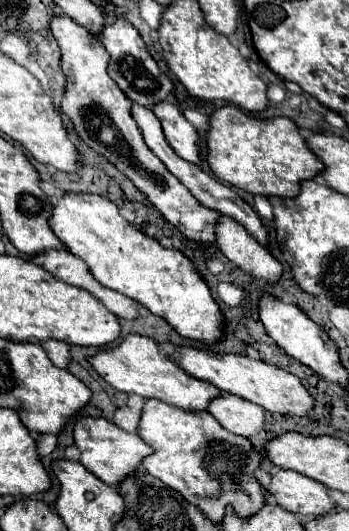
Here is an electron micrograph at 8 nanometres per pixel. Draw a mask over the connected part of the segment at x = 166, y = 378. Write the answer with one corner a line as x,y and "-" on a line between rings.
127,335
117,347
103,349
89,357
91,367
117,391
125,393
137,393
141,397
157,397
169,405
175,405
179,409
193,409
203,411
207,403
219,395
219,389
211,383
199,381
179,369
167,355
163,355
157,347
157,343
149,337
141,335

